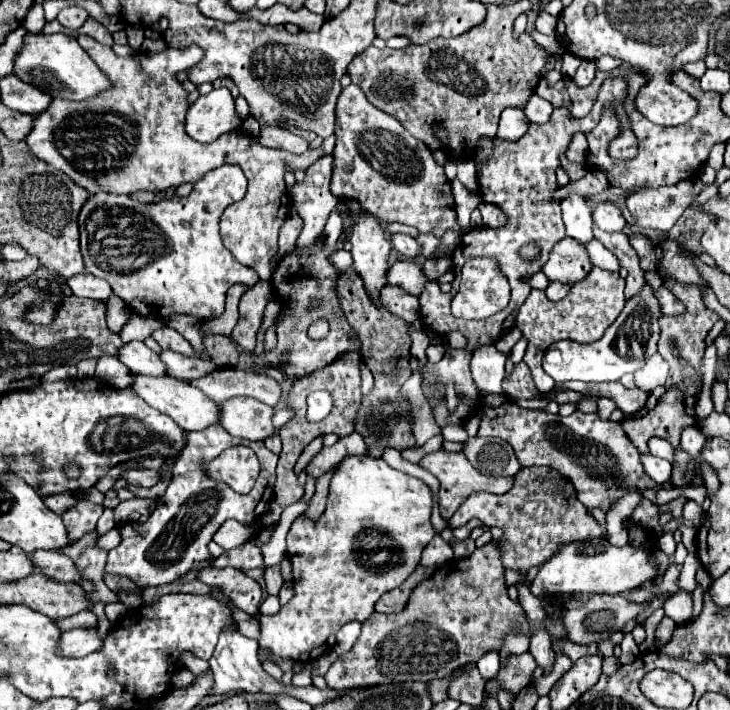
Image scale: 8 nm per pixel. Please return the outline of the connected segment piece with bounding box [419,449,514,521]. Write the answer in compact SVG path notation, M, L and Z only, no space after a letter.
M439 449L435 453L425 455L419 465L427 471L431 471L437 479L439 479L439 511L443 519L451 519L453 513L459 509L459 505L475 491L489 491L489 493L505 493L509 487L512 487L514 477L496 478L484 475L477 469L473 469L473 465L467 461L467 457L463 453L447 453L445 449Z

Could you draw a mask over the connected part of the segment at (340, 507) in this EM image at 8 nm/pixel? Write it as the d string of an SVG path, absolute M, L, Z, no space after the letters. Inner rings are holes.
M365 455L343 459L333 475L325 513L317 521L297 517L289 529L287 555L293 565L295 595L277 615L257 617L261 623L259 645L271 649L277 657L299 663L313 661L321 657L325 649L335 647L335 635L345 623L363 623L369 619L377 599L399 587L415 571L421 561L421 551L435 537L431 509L433 493L421 479L393 469L383 459L367 459Z

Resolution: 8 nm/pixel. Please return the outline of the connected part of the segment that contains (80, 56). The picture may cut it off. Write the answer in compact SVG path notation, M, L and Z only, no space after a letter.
M27 31L23 37L23 47L13 61L13 75L51 97L63 97L73 101L83 101L111 87L107 75L99 67L95 67L93 59L79 47L75 35L67 33L45 35Z

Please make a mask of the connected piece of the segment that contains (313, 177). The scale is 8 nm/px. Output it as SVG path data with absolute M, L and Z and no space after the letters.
M321 157L307 169L305 179L289 189L291 207L299 211L301 219L305 221L305 227L297 239L297 247L313 243L323 233L329 213L339 203L331 195L331 191L327 191L329 179L331 179L331 157Z

